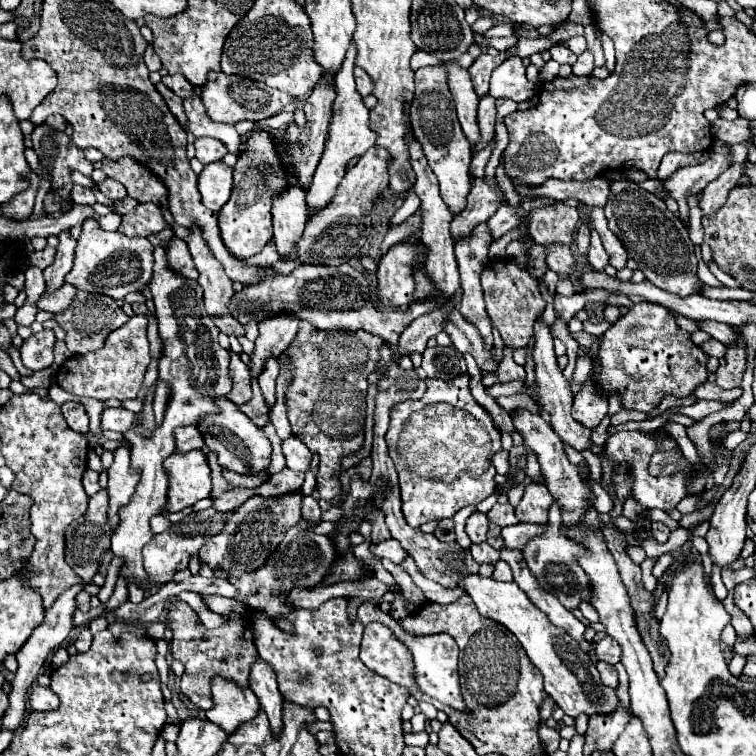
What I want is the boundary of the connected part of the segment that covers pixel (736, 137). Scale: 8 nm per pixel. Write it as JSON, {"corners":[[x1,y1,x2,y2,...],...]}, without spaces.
{"corners":[[716,119,712,123,712,131,716,139,728,141,728,143,740,143,746,141,750,137,750,129,748,129,748,119,734,119,734,121,726,121,726,119]]}

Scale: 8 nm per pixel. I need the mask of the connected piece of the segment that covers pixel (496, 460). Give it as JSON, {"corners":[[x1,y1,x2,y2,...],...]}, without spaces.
{"corners":[[498,451,498,453,494,453,494,457,492,457,492,463,494,463,494,467,496,467,496,471,500,473,500,475,506,475,508,471,510,471,510,461,508,461,508,451]]}

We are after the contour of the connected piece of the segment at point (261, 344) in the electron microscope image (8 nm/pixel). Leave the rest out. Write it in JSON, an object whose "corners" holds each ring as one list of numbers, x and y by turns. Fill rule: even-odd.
{"corners":[[282,313,282,317,266,317,258,323,260,335,252,353,252,377,258,377,266,357,278,357,294,341,298,323,298,317,286,317,286,313]]}

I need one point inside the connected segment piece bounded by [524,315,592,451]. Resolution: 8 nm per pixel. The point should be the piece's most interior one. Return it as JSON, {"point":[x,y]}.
{"point":[551,390]}

